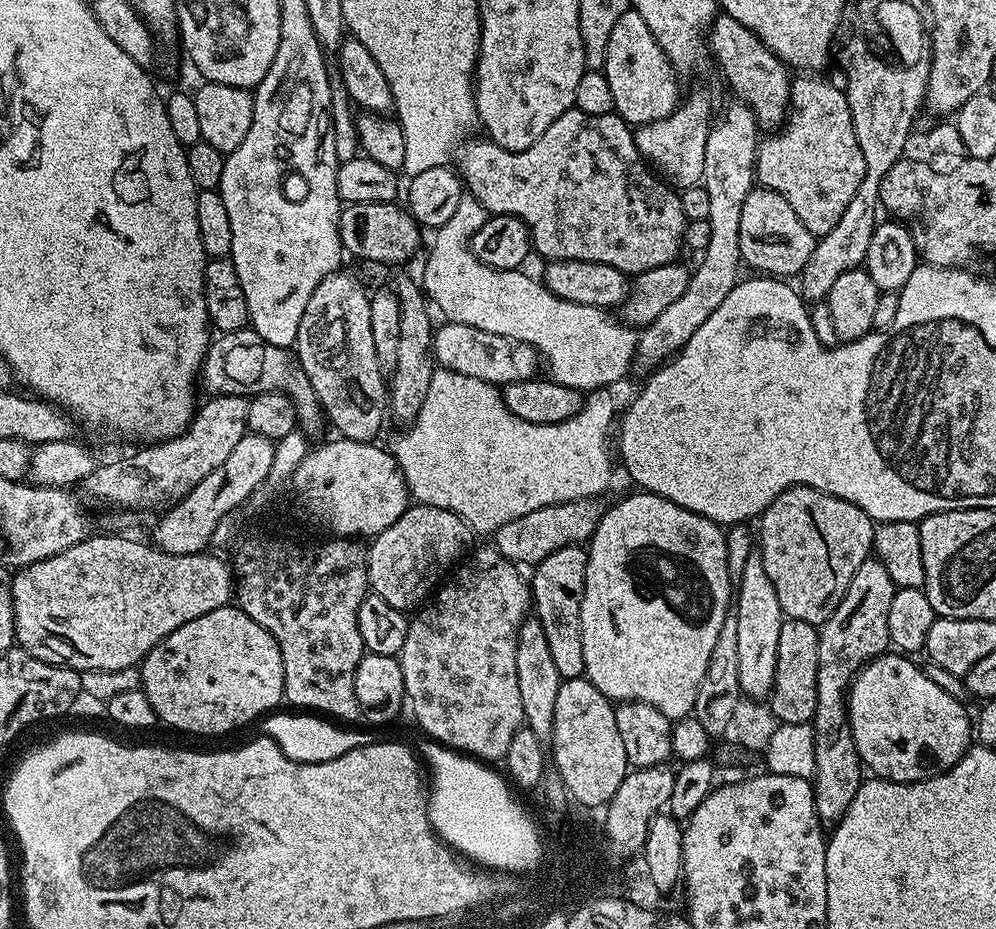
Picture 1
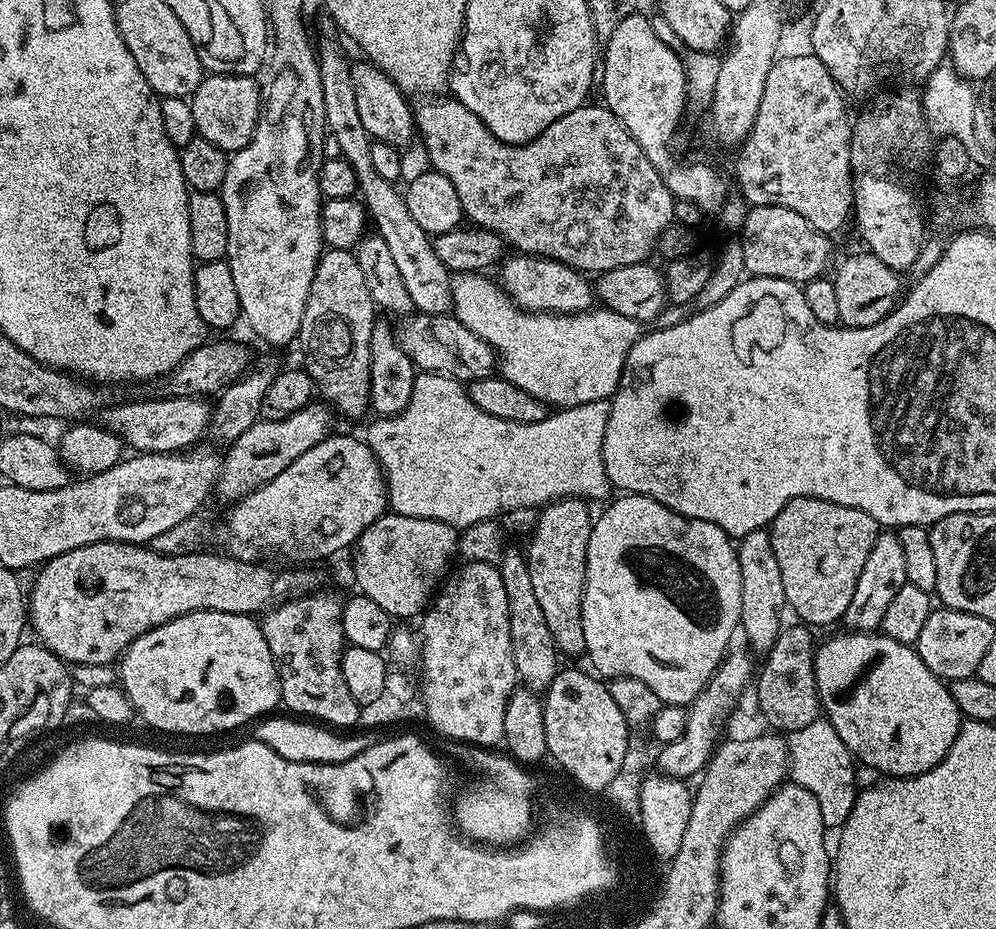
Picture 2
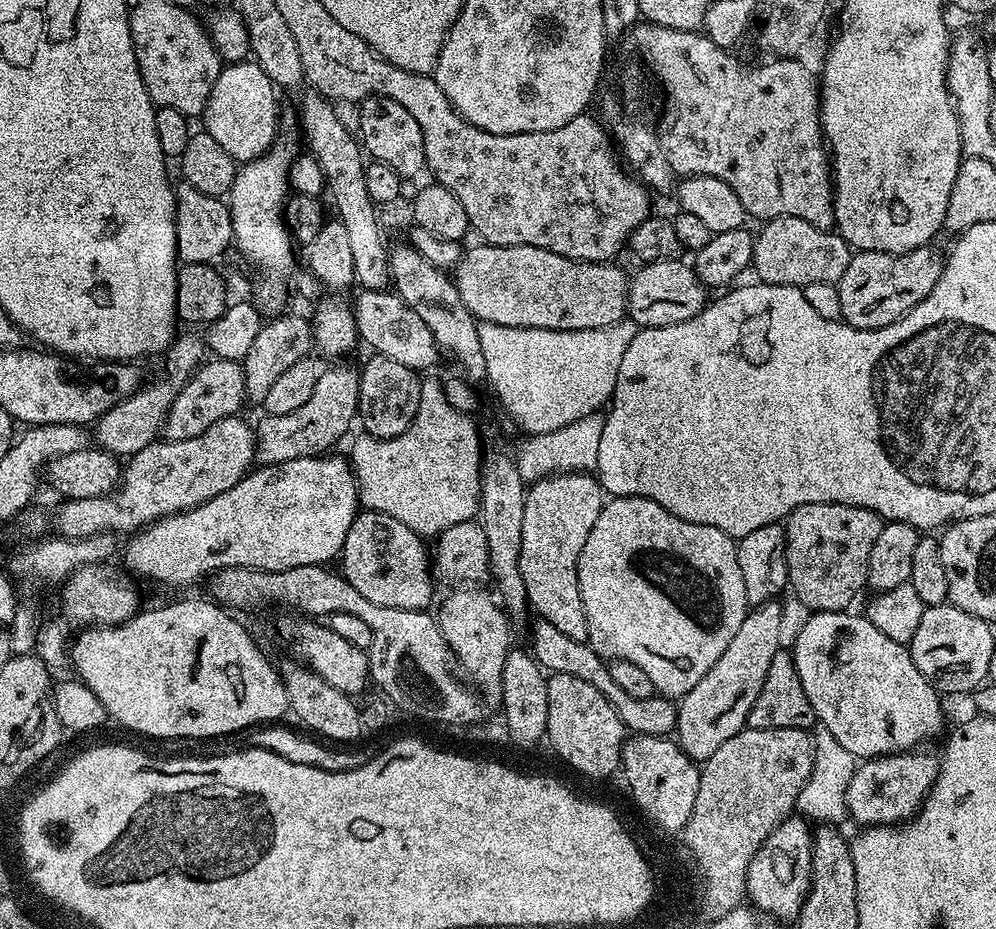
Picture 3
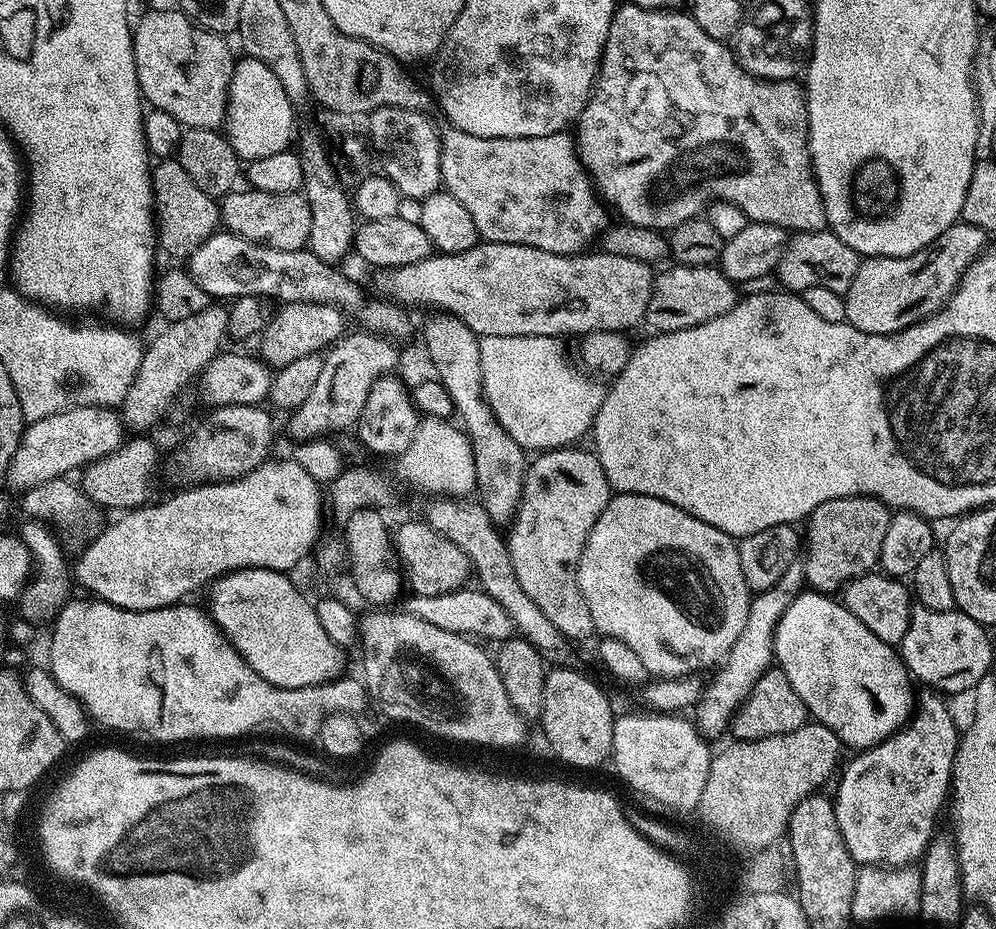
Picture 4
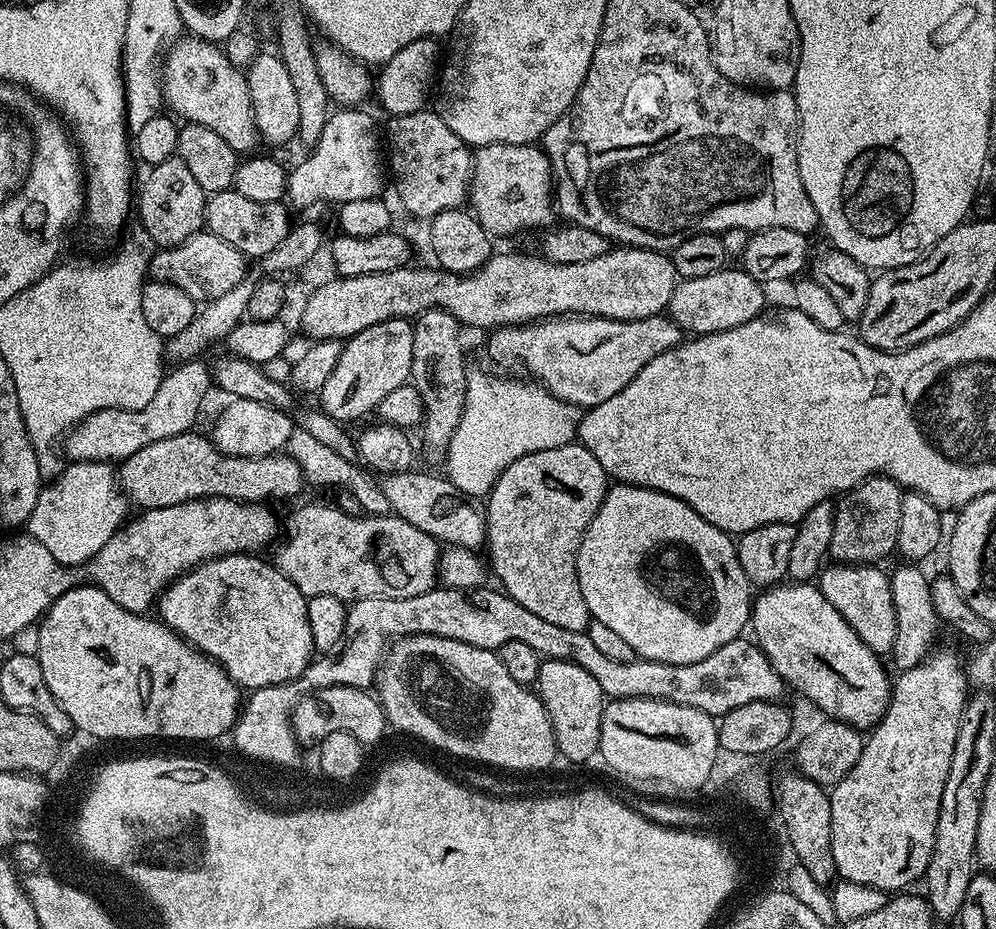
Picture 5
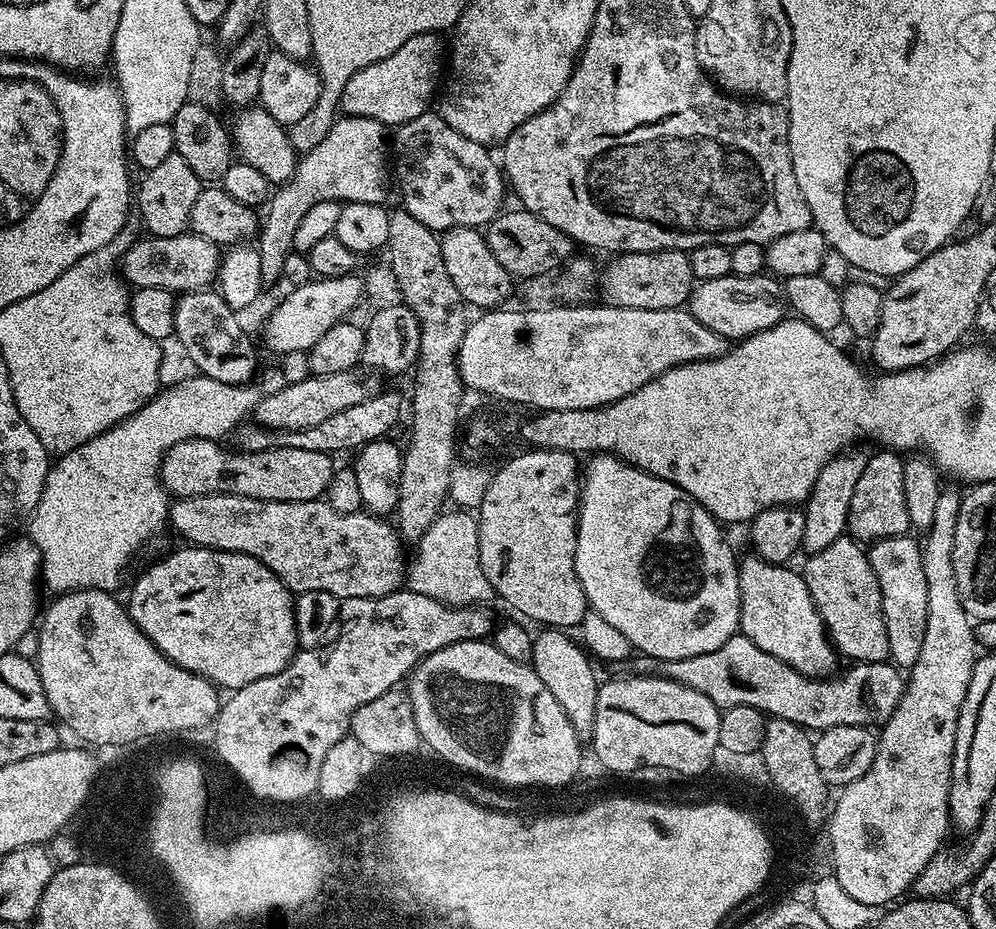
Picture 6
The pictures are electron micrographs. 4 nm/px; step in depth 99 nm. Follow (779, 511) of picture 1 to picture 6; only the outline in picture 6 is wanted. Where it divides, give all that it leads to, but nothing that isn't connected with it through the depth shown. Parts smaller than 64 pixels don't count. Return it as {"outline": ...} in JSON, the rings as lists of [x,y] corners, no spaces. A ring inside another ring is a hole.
{"outline":[[[876,450],[868,458],[862,478],[854,486],[854,498],[850,498],[847,535],[857,542],[875,542],[888,536],[909,535],[912,523],[906,514],[906,486],[902,482],[904,460],[895,451]]]}

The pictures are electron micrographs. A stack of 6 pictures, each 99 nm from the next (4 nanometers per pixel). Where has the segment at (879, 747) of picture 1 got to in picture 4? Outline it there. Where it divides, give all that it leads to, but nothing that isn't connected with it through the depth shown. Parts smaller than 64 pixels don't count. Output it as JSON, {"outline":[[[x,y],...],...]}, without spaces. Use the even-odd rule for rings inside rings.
{"outline":[[[805,590],[800,593],[798,598],[794,598],[794,602],[790,602],[790,606],[786,606],[786,614],[782,614],[782,618],[776,627],[776,654],[774,660],[778,667],[784,671],[786,678],[790,678],[790,686],[794,686],[798,698],[802,698],[802,702],[808,708],[809,717],[815,723],[834,730],[834,734],[840,739],[841,745],[848,747],[849,744],[852,750],[873,748],[876,744],[881,744],[888,736],[893,736],[897,730],[904,727],[914,711],[913,681],[910,679],[910,673],[906,665],[904,665],[904,661],[900,659],[899,651],[893,645],[882,642],[878,638],[878,634],[866,630],[866,626],[862,626],[862,622],[858,622],[858,618],[854,618],[854,614],[850,614],[850,610],[843,602],[823,592]]]}

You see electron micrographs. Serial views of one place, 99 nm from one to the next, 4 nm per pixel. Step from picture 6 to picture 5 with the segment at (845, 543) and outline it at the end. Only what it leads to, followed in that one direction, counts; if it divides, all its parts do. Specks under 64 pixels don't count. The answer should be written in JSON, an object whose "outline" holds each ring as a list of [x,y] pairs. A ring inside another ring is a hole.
{"outline":[[[832,562],[819,573],[820,593],[842,614],[858,634],[865,646],[877,654],[891,653],[896,633],[896,615],[894,614],[894,594],[892,582],[887,571],[874,564],[842,564]]]}

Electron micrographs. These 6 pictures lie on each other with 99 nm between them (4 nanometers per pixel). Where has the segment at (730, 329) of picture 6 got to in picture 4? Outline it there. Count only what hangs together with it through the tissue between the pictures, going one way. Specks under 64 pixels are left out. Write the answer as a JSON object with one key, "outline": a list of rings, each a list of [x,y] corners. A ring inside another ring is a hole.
{"outline":[[[676,264],[669,272],[656,276],[656,285],[652,287],[650,294],[646,324],[656,332],[673,332],[698,326],[733,308],[738,299],[736,291],[737,285],[719,267],[691,268],[685,264]]]}

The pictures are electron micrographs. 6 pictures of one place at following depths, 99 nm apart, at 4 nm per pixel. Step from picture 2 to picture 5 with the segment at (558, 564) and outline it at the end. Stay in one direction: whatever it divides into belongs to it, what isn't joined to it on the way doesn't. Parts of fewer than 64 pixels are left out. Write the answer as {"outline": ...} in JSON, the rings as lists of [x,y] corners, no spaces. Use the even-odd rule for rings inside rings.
{"outline":[[[579,442],[563,444],[554,450],[531,452],[506,466],[486,497],[486,553],[492,559],[491,575],[493,572],[500,579],[499,587],[514,598],[518,606],[526,606],[530,614],[538,614],[538,618],[554,626],[587,632],[590,617],[586,598],[582,598],[582,586],[578,586],[576,563],[582,538],[594,514],[598,514],[609,487],[610,478],[602,470],[602,462],[598,462],[598,458],[594,458],[594,454]]]}

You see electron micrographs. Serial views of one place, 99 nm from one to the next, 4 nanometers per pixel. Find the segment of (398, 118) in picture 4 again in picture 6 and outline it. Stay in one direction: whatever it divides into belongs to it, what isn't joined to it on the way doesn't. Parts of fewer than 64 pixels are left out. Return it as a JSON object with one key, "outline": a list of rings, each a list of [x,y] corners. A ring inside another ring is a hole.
{"outline":[[[429,110],[399,125],[390,148],[394,153],[394,180],[400,183],[400,196],[404,199],[403,211],[418,218],[418,222],[422,222],[422,226],[431,232],[443,234],[452,228],[483,229],[500,215],[504,188],[506,192],[506,177],[497,157],[495,160],[485,145],[458,134],[458,130],[454,130],[454,126],[447,124],[435,111]]]}

